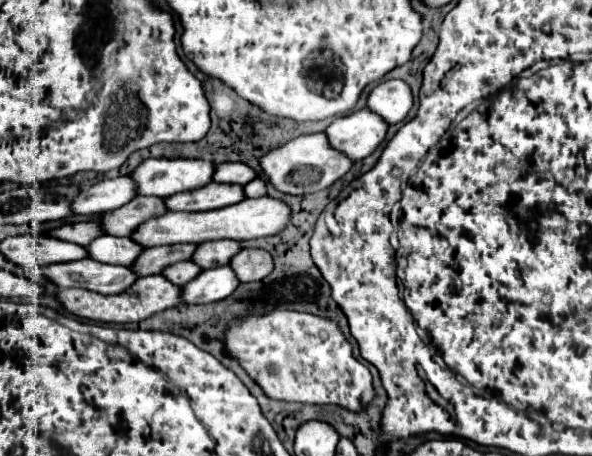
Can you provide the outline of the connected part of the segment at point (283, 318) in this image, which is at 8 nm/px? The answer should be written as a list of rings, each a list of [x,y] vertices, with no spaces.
[[[276,309],[266,315],[236,317],[226,329],[226,355],[234,357],[248,373],[248,377],[254,383],[258,383],[258,387],[266,393],[266,397],[274,401],[338,405],[342,409],[350,409],[358,413],[364,411],[376,397],[370,371],[354,359],[352,345],[346,341],[338,321],[334,319],[326,319],[310,313],[298,313],[298,311],[284,311],[284,309]]]

